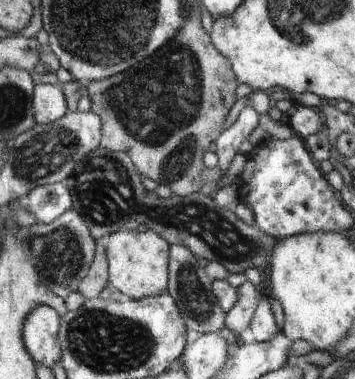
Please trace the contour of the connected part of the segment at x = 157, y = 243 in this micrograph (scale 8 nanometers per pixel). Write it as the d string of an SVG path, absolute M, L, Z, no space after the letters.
M123 228L109 235L105 256L108 260L108 281L116 291L141 300L151 295L160 295L168 281L168 244L167 240L151 229L146 232L128 231Z

